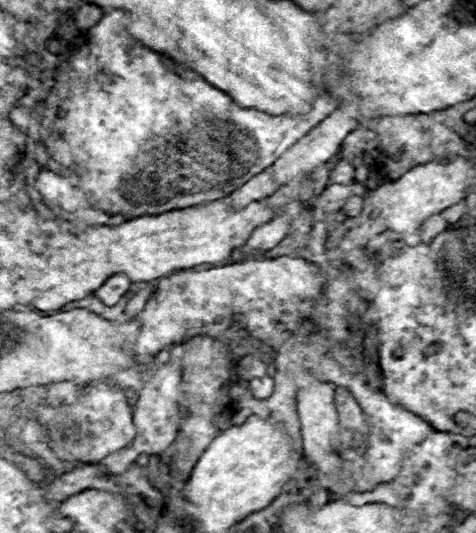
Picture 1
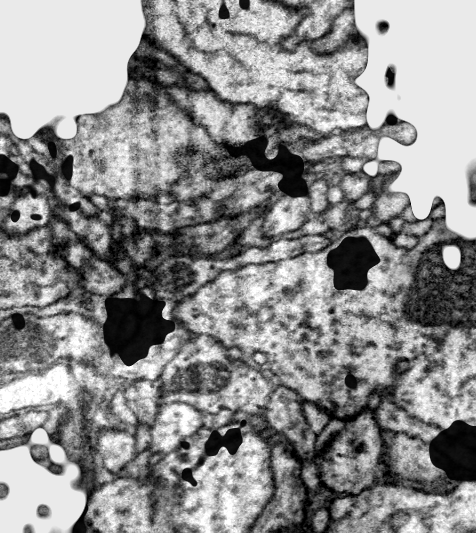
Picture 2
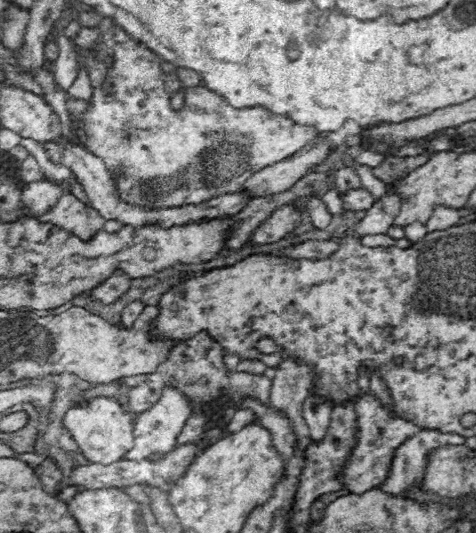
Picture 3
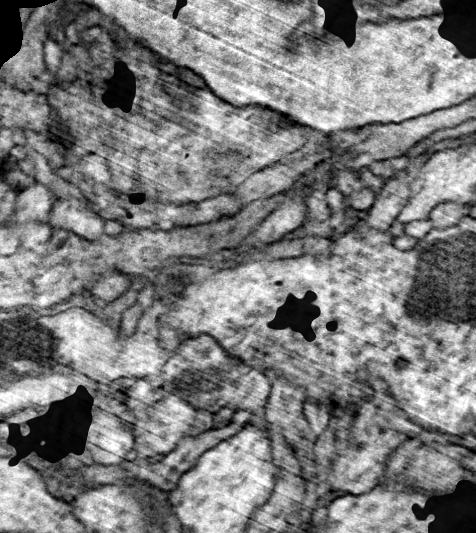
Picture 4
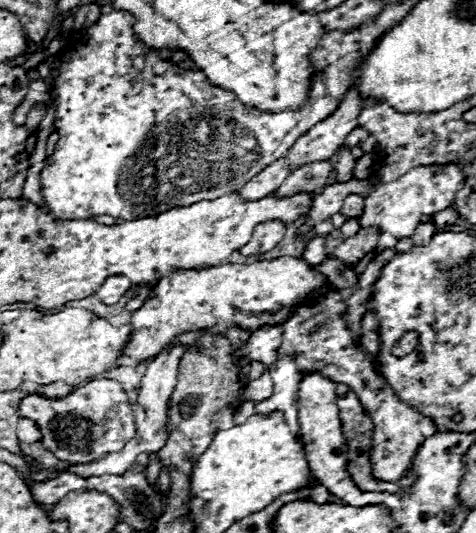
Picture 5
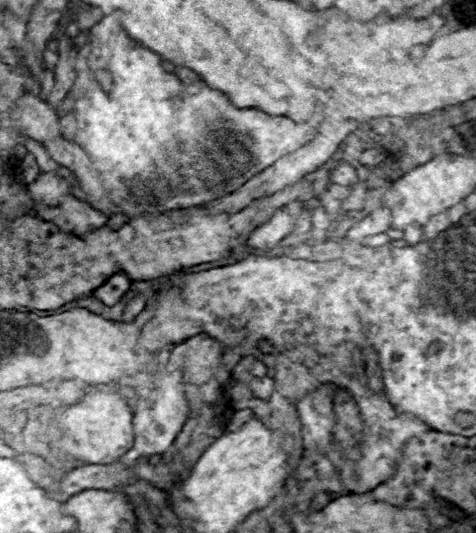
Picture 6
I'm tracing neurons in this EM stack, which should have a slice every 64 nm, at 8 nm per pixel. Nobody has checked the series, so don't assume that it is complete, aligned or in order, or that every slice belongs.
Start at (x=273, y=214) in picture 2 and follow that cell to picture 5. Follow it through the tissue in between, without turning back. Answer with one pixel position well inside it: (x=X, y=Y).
(x=267, y=236)

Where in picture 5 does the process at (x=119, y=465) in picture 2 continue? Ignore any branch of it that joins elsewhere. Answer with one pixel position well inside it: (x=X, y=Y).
(x=97, y=418)

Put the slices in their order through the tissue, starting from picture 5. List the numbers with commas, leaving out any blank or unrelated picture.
5, 1, 6, 3, 4, 2

